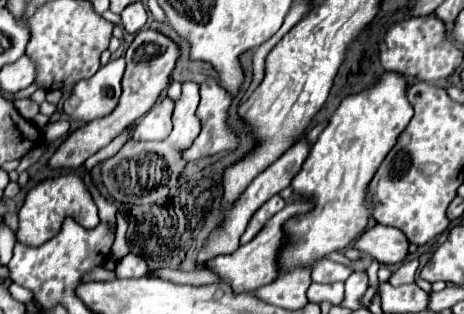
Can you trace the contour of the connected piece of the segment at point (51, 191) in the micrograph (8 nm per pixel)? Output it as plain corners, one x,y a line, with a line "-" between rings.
65,173
65,175
45,179
45,181
37,183
27,193
25,203
19,209
17,241
23,243
23,245
29,245
29,247
43,245
45,241
49,241
53,235
59,233
65,217
73,217
73,219
77,219
79,225
89,227
89,229
99,223
99,215
97,215
97,207
93,203
93,197
85,187
83,177
77,175
77,173

